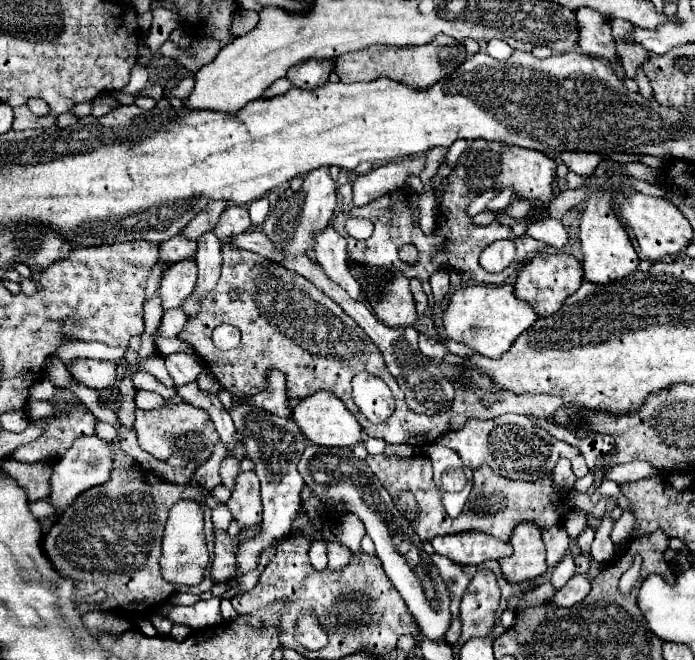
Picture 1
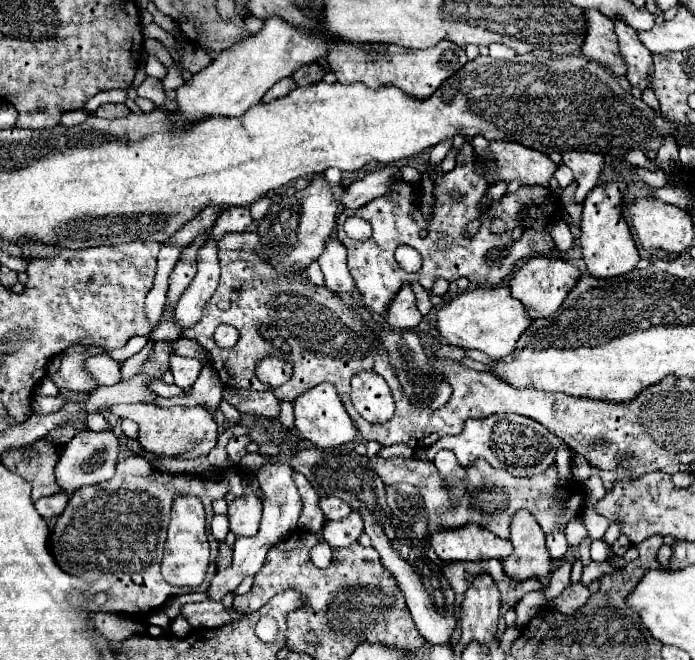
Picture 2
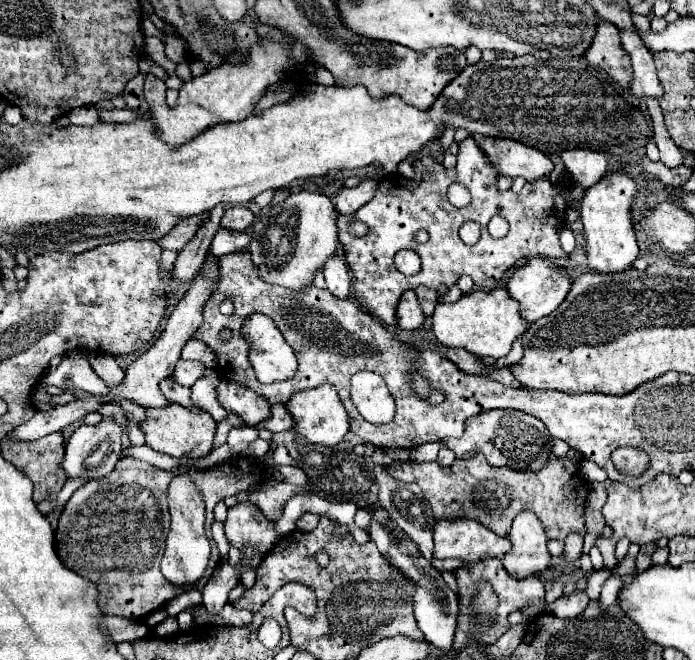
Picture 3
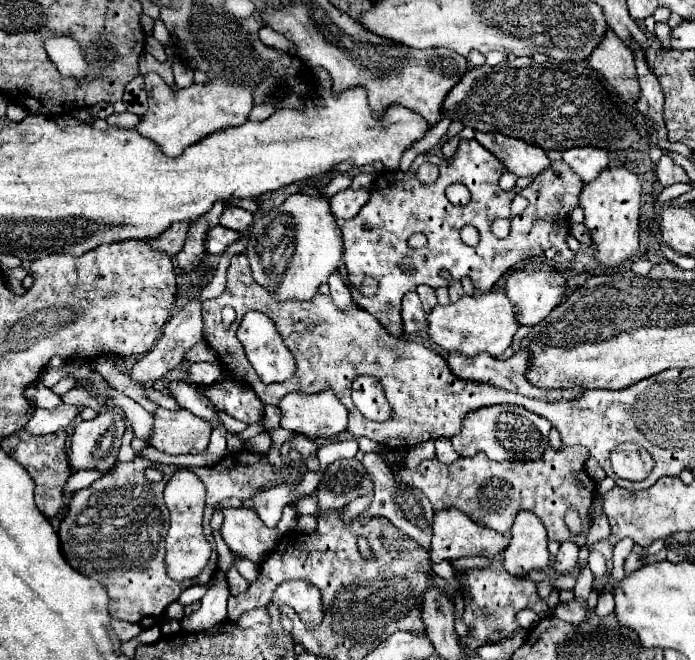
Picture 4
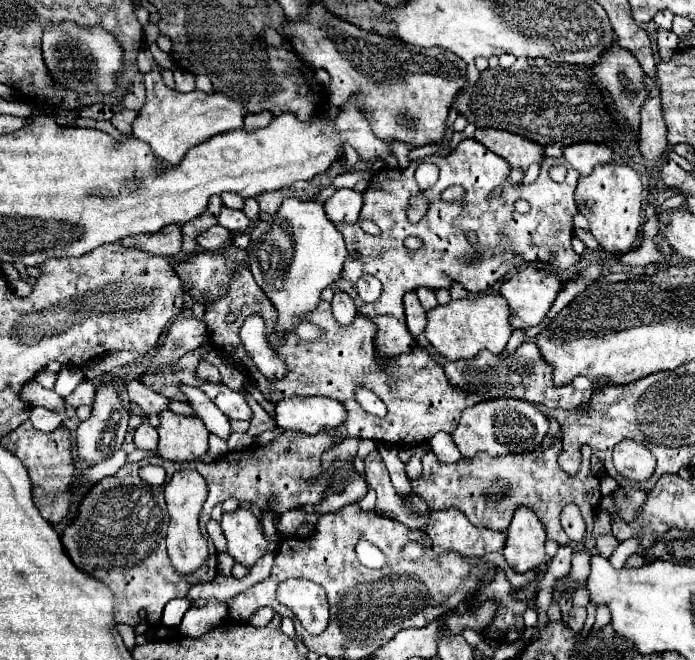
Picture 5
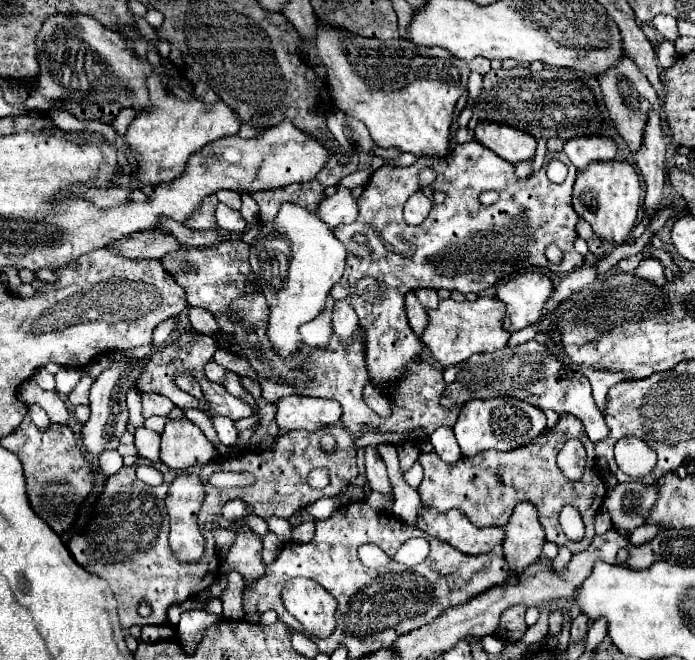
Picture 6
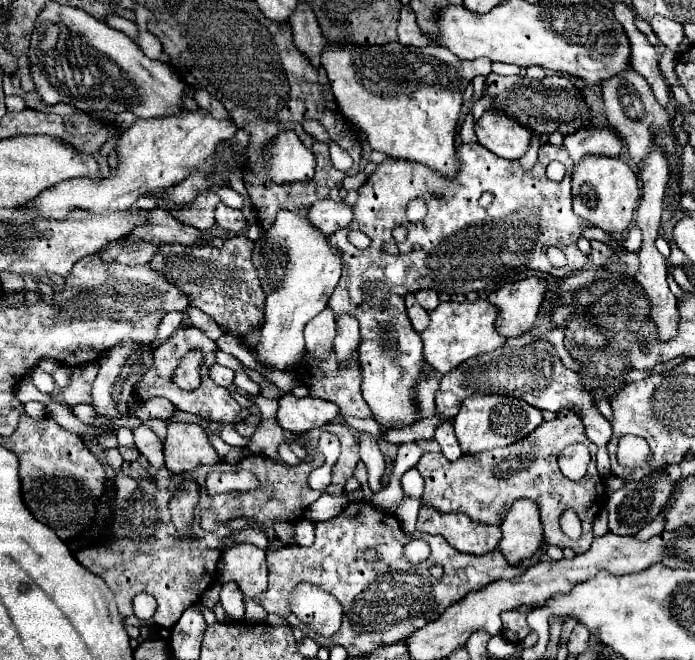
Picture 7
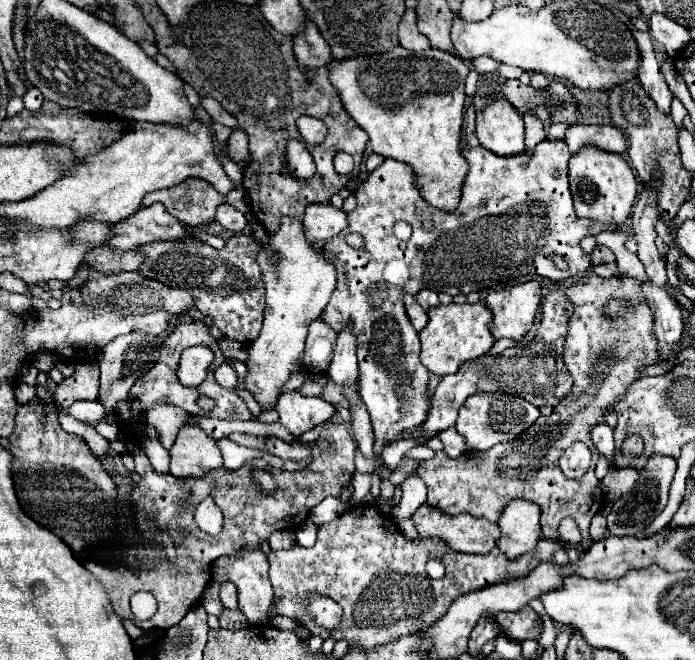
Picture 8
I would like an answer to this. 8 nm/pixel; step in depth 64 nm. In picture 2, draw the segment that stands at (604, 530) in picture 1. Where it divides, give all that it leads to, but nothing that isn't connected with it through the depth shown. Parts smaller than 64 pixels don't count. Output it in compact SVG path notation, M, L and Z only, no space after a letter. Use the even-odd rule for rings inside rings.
M594 540L590 544L590 552L592 552L592 560L594 562L607 561L608 553L611 551L611 546L604 542L604 540Z

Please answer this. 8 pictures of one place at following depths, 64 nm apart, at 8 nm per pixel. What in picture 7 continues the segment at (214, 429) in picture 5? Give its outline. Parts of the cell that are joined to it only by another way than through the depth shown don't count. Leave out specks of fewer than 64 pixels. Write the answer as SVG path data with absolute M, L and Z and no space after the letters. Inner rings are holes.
M192 350L190 354L186 354L178 368L176 368L176 382L180 388L184 390L196 390L200 386L200 366L204 364L204 354L200 350ZM224 424L222 432L220 432L220 438L222 438L224 442L228 442L228 444L232 444L232 446L240 446L240 448L244 448L244 446L250 444L250 438L240 436L240 434L234 430L232 424Z

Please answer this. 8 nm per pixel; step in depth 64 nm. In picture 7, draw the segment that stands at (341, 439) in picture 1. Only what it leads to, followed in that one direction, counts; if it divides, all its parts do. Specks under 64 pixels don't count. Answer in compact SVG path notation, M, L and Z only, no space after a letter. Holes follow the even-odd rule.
M284 394L278 400L278 424L292 434L304 434L334 422L338 416L338 406L324 402L320 398L298 398L294 394Z

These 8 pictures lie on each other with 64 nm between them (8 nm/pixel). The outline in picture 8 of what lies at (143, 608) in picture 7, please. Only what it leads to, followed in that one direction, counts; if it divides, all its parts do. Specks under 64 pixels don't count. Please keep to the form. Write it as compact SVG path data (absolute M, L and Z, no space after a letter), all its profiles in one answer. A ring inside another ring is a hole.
M139 591L133 595L130 601L131 610L137 618L151 618L157 608L158 604L152 594L144 591Z

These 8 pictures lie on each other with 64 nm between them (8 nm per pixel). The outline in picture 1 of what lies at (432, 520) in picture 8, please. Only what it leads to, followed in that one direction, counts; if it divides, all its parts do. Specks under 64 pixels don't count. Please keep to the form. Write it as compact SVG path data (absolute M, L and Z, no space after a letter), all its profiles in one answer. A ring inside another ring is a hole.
M468 530L448 536L432 538L434 552L450 558L456 564L480 564L484 560L500 560L512 556L512 546L508 542L496 540L484 532Z

